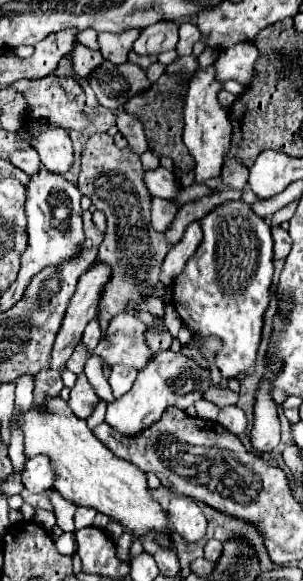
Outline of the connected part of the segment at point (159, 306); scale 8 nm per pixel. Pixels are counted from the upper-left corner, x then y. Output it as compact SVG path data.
M149 296L144 301L149 312L154 316L159 316L161 319L164 316L164 304L161 299L155 296Z

